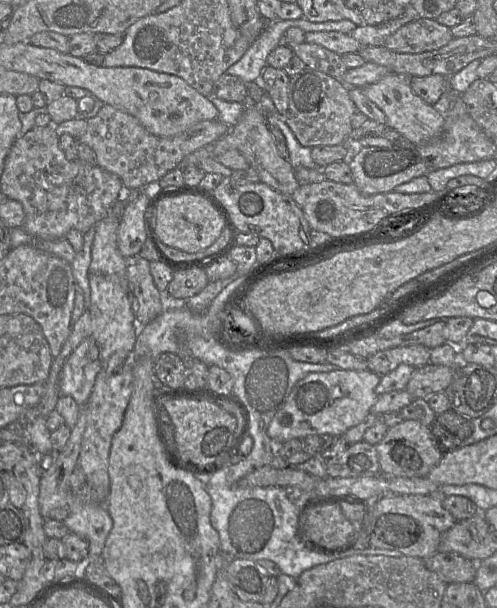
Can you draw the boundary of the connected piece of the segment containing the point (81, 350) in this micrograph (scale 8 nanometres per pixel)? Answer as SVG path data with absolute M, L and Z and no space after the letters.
M88 337L72 352L62 368L60 396L70 396L79 407L85 406L100 370L97 343L92 337Z

